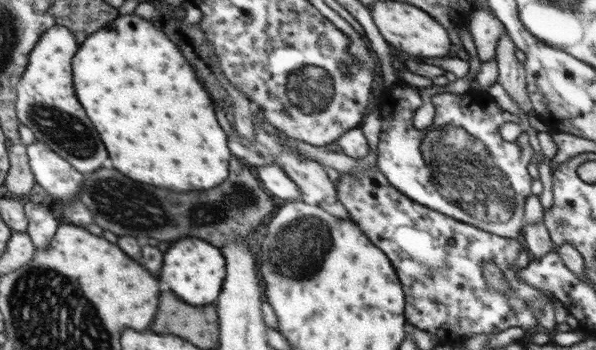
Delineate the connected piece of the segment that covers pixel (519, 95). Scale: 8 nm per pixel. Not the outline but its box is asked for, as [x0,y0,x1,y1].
[495,33,534,113]

